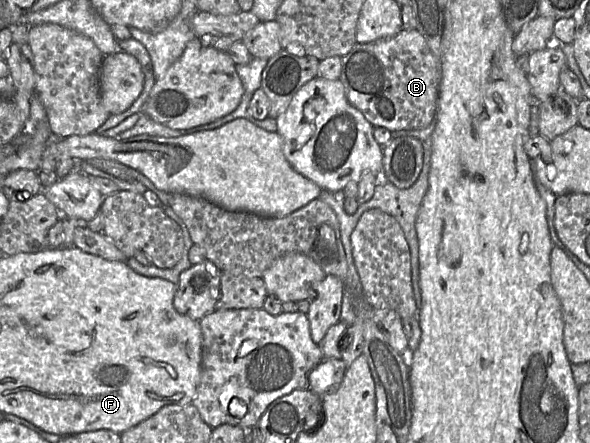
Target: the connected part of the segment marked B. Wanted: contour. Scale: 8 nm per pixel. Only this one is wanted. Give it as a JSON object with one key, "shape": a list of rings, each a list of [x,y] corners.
{"shape":[[[401,29],[396,35],[392,37],[376,40],[370,43],[360,44],[356,42],[353,48],[342,57],[342,67],[339,79],[345,87],[348,102],[360,110],[366,120],[369,121],[373,126],[385,127],[389,131],[423,129],[435,119],[437,109],[438,84],[440,80],[440,60],[437,59],[431,52],[426,40],[416,29]]]}

